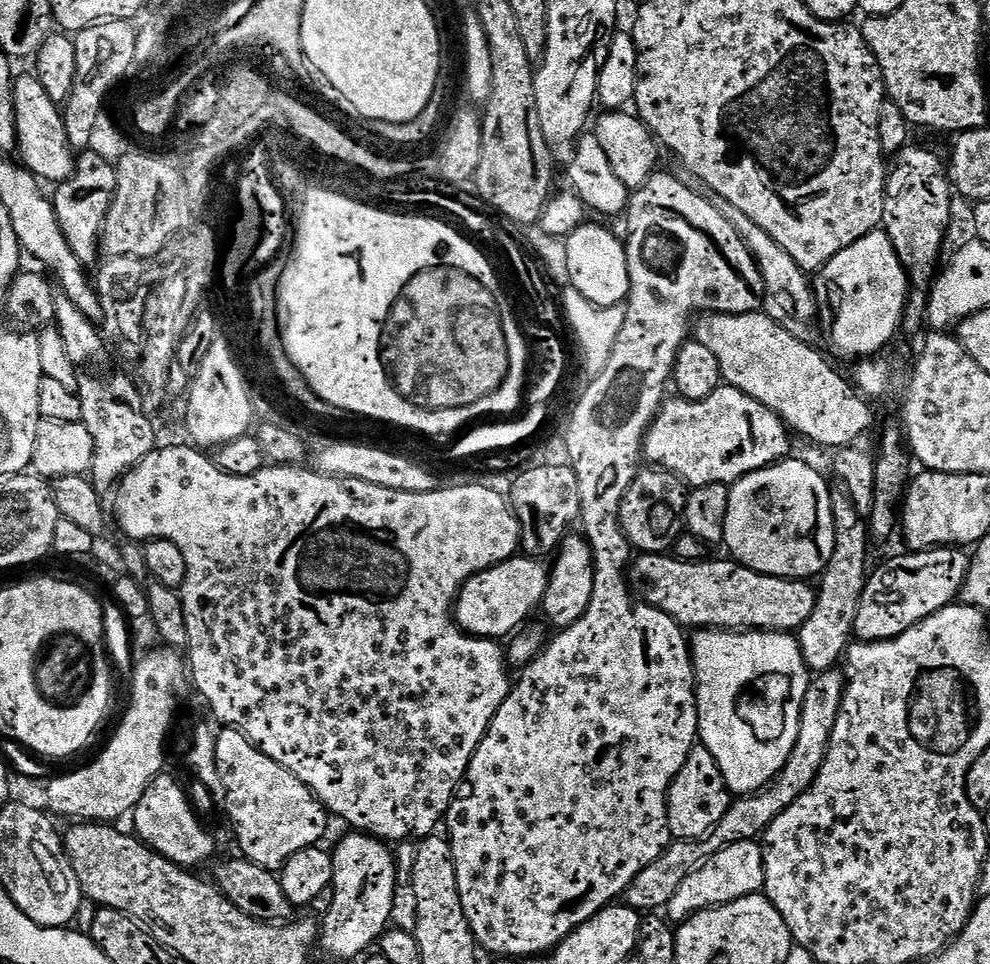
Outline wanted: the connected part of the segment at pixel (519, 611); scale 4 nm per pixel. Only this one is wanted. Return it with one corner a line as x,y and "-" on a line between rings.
517,554
511,560
474,574
456,598
455,623
469,636
480,636
483,640
499,641
500,636
511,637
525,623
523,620
543,605
550,572
540,564
543,563
539,559

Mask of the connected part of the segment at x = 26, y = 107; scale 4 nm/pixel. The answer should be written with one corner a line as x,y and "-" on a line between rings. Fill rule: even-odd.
17,75
14,83
16,85
14,102
16,103
18,144
22,152
24,148
25,158
23,159
26,161
26,167
41,181
49,180
52,186
59,186
71,178
73,172
76,171
77,161
74,149
68,144
61,109
50,98
50,94
42,90
42,82
35,75

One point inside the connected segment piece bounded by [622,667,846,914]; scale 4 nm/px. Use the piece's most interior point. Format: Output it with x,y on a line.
749,816

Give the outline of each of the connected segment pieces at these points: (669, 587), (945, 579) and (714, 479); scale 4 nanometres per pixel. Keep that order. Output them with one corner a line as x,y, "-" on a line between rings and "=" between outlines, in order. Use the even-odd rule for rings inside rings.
640,554
633,559
630,565
630,587
639,599
646,601
650,606
654,606
666,614
670,614
670,618
674,618
677,624
688,630
759,630
761,632
787,632
789,634
796,634
799,633
802,625
808,621
810,614
814,614
816,588
813,587
813,585
808,585
811,583
809,583
807,579
762,574
761,572
755,572
746,566
736,563
736,561
731,558
723,559
724,560
700,560
695,564
692,560
675,560
672,554
=
963,547
931,548
925,552
905,551
903,555
886,561
877,572
875,569
869,575
868,584
864,587
864,593
858,602
858,618
854,633
857,641
893,640
898,634
910,630
918,622
930,618
930,614
953,603
963,590
970,559
969,553
=
721,386
718,390
714,390
714,394
710,394
710,398
702,398
701,400
686,400
683,398
669,399
661,404
660,413
654,418
652,425
648,427
648,432
644,436
644,450
642,453
643,459
649,465
655,466
657,469
673,472
684,481
689,489
701,488
702,486
714,486
715,484
733,485
737,480
741,480
746,474
757,472
768,467
769,464
778,464
781,460
789,459
792,448
793,433
790,431
783,418
778,414
774,414
766,406
762,406
754,398
750,398
742,390

